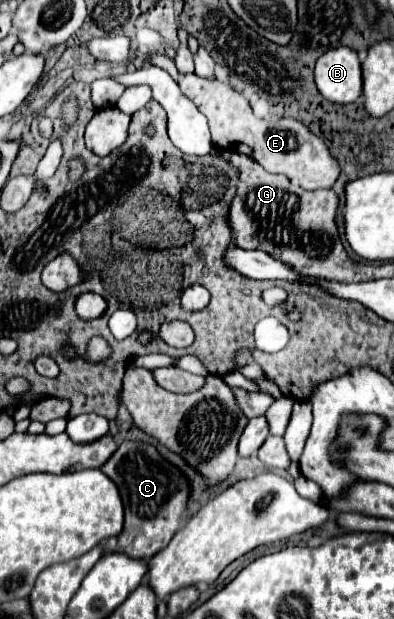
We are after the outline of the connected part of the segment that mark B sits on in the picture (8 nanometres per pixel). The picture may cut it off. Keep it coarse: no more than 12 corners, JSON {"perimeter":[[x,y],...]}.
{"perimeter":[[353,48],[325,52],[315,82],[329,102],[361,96],[361,62]]}

